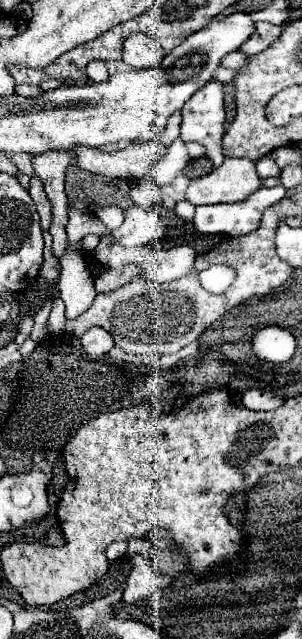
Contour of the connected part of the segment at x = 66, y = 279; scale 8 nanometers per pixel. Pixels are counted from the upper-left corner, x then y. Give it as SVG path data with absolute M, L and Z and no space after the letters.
M80 243L66 249L66 253L60 257L60 265L62 265L58 279L60 299L66 305L66 319L72 321L92 305L96 289L88 269L84 267Z

